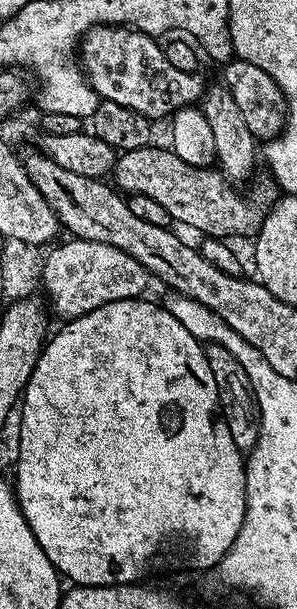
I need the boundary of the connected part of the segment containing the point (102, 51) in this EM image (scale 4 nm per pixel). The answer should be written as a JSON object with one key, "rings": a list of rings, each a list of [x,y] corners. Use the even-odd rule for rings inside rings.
{"rings":[[[98,24],[83,34],[80,41],[80,67],[99,98],[120,102],[120,106],[128,106],[128,110],[136,110],[151,118],[170,118],[182,108],[197,105],[204,95],[204,83],[197,71],[184,73],[183,70],[176,70],[168,62],[163,45],[155,37],[121,24]]]}

